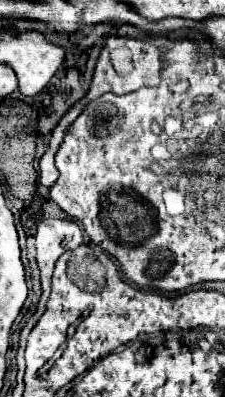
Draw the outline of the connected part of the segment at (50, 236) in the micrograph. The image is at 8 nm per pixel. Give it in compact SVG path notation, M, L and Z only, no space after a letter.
M42 219L38 223L36 233L36 251L38 251L38 267L40 267L40 281L42 281L42 297L38 303L36 315L32 319L38 321L40 313L46 307L50 295L50 277L58 257L64 251L76 249L82 245L82 229L70 219Z

